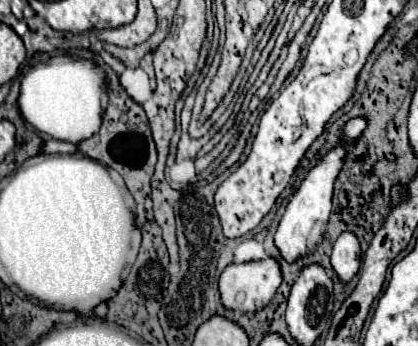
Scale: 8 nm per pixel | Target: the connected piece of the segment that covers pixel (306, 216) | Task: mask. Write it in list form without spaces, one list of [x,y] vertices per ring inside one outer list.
[[[357,117],[357,119],[351,119],[347,121],[345,129],[343,129],[343,145],[331,149],[325,159],[313,167],[309,171],[309,175],[305,177],[305,181],[301,183],[301,187],[297,189],[297,193],[293,195],[293,199],[289,201],[281,221],[279,221],[279,227],[277,227],[277,233],[275,233],[275,245],[281,253],[281,257],[287,261],[287,263],[295,263],[297,259],[305,257],[305,255],[311,255],[317,247],[317,243],[321,241],[323,233],[325,233],[325,225],[327,225],[327,219],[329,219],[329,213],[331,213],[331,197],[333,197],[333,183],[341,171],[341,165],[343,165],[343,157],[347,153],[347,147],[353,147],[355,141],[359,139],[359,135],[363,133],[363,129],[367,127],[367,121],[363,117]]]

